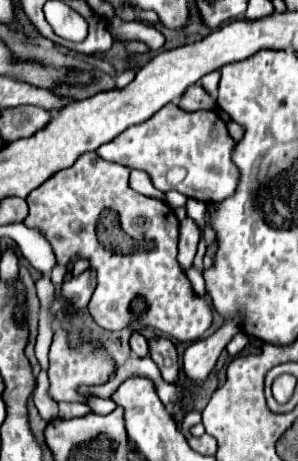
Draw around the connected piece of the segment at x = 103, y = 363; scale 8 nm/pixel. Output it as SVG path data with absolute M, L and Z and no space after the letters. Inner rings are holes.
M55 331L53 335L53 345L51 345L51 353L49 353L49 373L51 373L51 397L55 401L77 401L77 403L85 403L89 399L89 395L79 395L77 387L79 385L103 385L111 379L111 373L115 369L113 359L107 355L107 351L103 351L101 347L89 347L87 343L77 347L77 349L69 349L67 343L67 335L65 331Z

